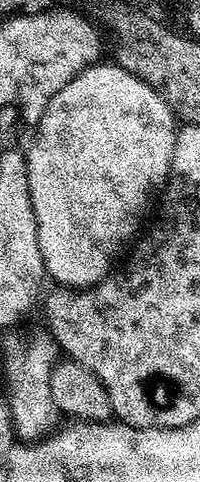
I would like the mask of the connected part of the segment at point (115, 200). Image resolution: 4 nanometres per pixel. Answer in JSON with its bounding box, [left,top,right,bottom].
[27,63,178,289]

